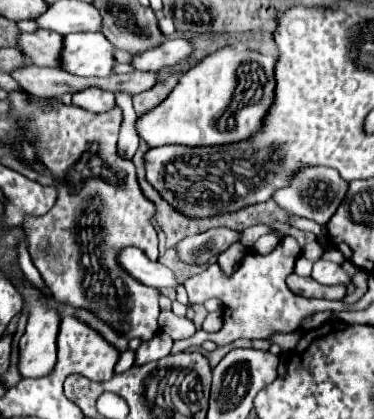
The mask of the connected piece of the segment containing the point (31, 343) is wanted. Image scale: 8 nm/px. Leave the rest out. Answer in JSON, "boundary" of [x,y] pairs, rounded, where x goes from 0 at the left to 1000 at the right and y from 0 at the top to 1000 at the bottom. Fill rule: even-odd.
{"boundary":[[[83,680],[56,685],[56,699],[67,704],[67,718],[78,723],[83,752],[78,752],[78,771],[67,785],[67,800],[51,814],[51,890],[56,900],[72,905],[104,905],[110,895],[131,895],[131,885],[142,885],[142,866],[152,866],[152,790],[158,790],[158,752],[142,737],[126,737],[120,723],[131,718],[131,709],[99,690],[88,690]]]}

